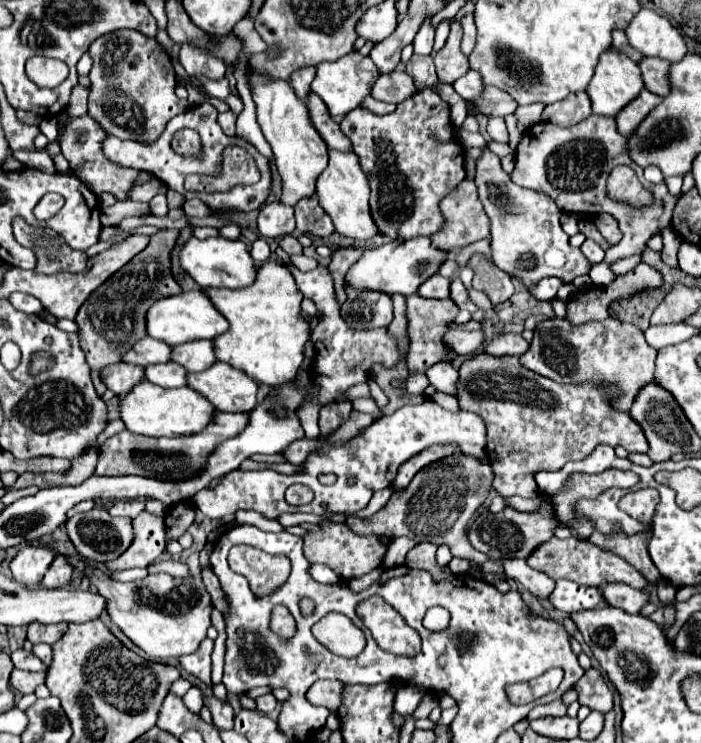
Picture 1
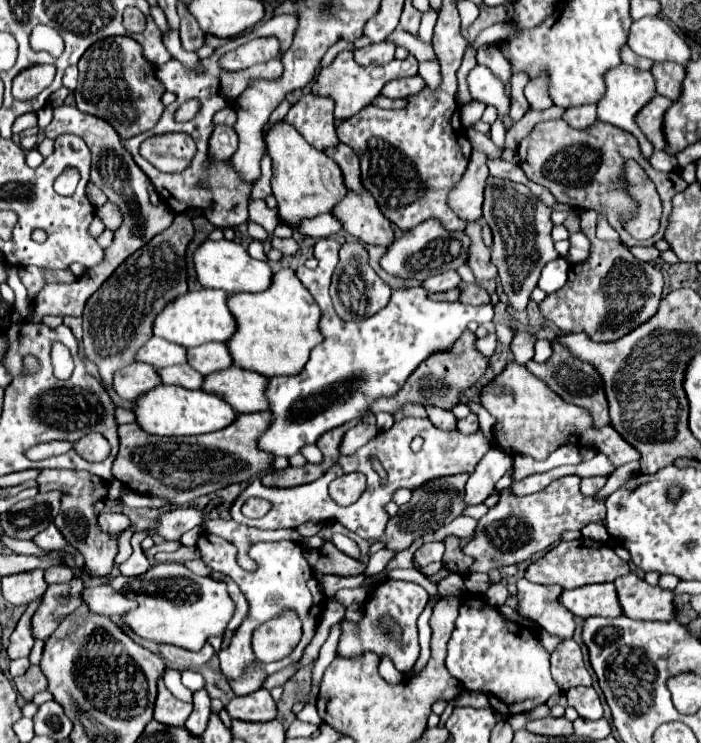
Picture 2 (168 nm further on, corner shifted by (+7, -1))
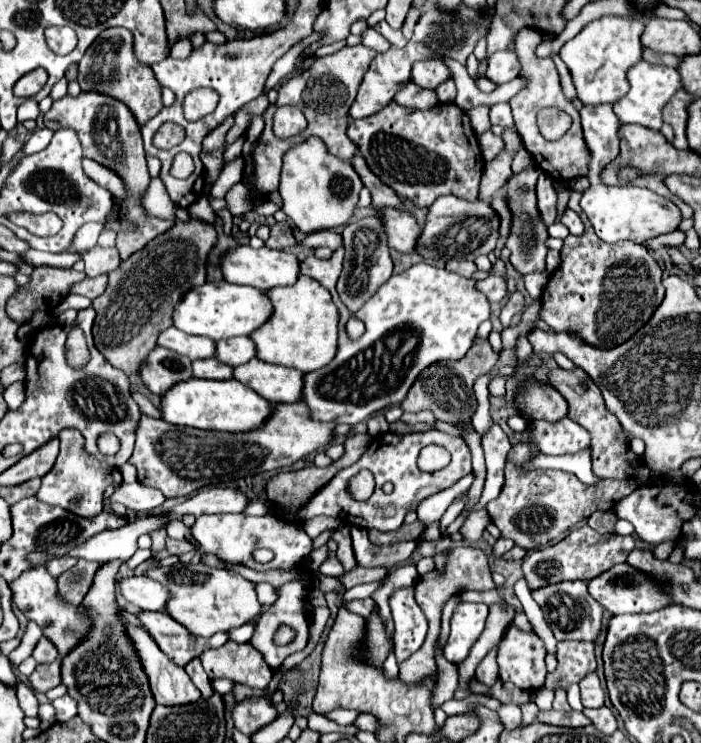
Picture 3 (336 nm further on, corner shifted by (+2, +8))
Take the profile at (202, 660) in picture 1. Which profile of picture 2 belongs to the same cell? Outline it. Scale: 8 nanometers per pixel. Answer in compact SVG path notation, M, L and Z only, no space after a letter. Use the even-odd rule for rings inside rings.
M204 644L202 650L190 652L190 650L180 650L176 646L160 646L160 654L168 664L184 670L184 668L198 668L206 664L214 656L214 648L210 644Z

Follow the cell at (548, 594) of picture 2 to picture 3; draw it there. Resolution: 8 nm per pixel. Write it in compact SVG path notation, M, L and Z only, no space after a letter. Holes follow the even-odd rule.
M565 581L557 585L547 585L545 589L533 591L533 599L543 611L545 623L553 631L557 641L595 641L601 633L601 619L603 607L595 601L587 591L587 581Z

